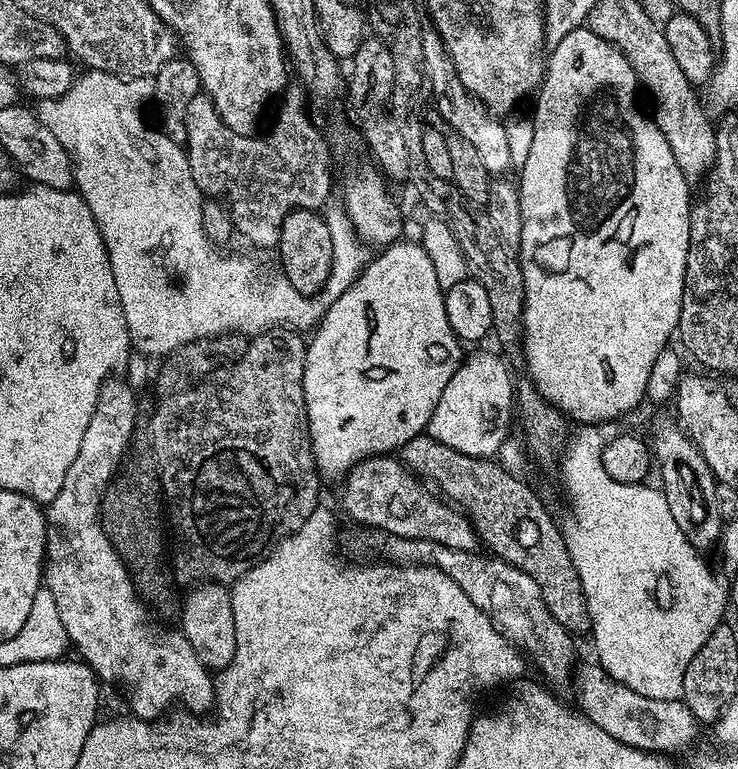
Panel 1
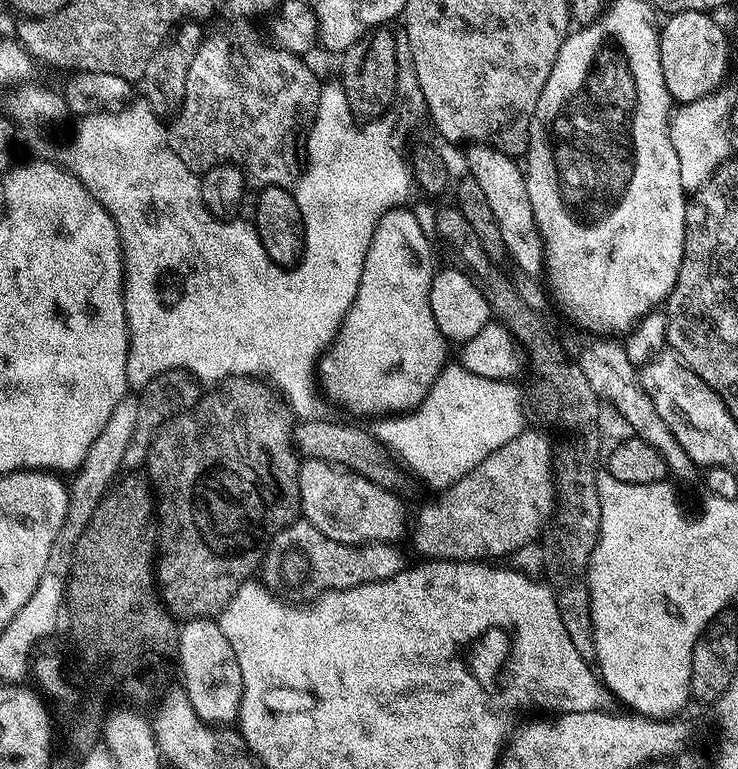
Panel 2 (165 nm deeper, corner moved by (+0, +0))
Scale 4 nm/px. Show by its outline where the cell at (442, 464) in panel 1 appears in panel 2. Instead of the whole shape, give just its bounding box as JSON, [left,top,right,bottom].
[290,419,397,490]

